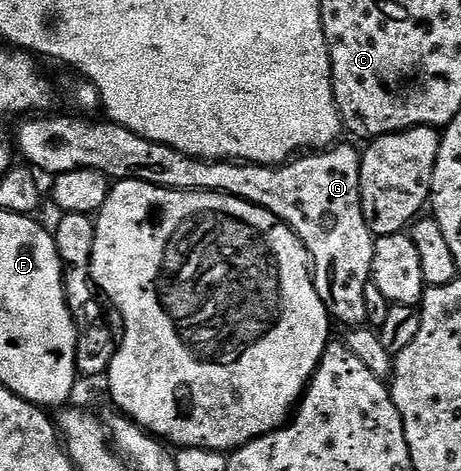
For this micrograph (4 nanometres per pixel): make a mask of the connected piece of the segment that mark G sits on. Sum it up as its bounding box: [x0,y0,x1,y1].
[16,115,375,330]

